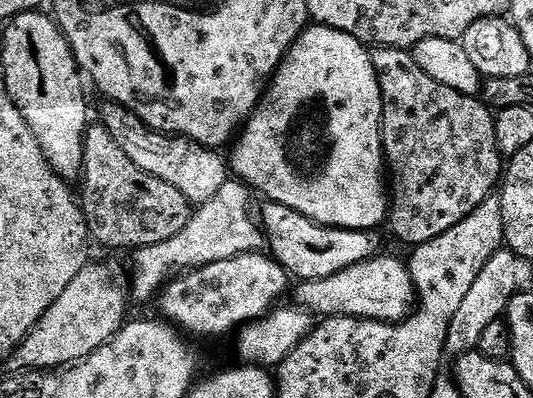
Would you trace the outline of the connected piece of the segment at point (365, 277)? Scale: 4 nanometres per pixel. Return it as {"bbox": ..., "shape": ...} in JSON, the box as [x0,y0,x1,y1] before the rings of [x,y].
{"bbox":[296,253,419,323],"shape":[[[378,253],[372,259],[361,261],[359,265],[351,265],[348,269],[339,269],[339,273],[331,273],[331,277],[318,279],[302,279],[296,284],[296,306],[302,307],[314,317],[333,319],[339,317],[355,317],[356,319],[370,319],[380,323],[402,323],[413,314],[419,300],[413,278],[409,272],[406,260],[396,259],[393,255]]]}

